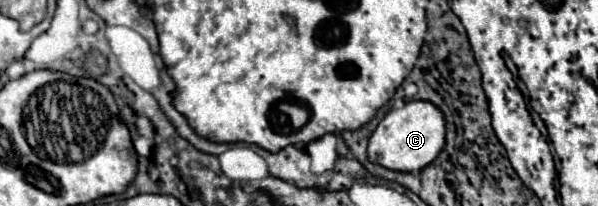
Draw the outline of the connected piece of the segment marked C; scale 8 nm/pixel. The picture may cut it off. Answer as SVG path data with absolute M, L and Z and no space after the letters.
M407 101L399 109L391 109L381 123L377 125L375 133L369 139L369 159L393 171L421 171L427 167L445 145L445 115L437 105L431 101Z

